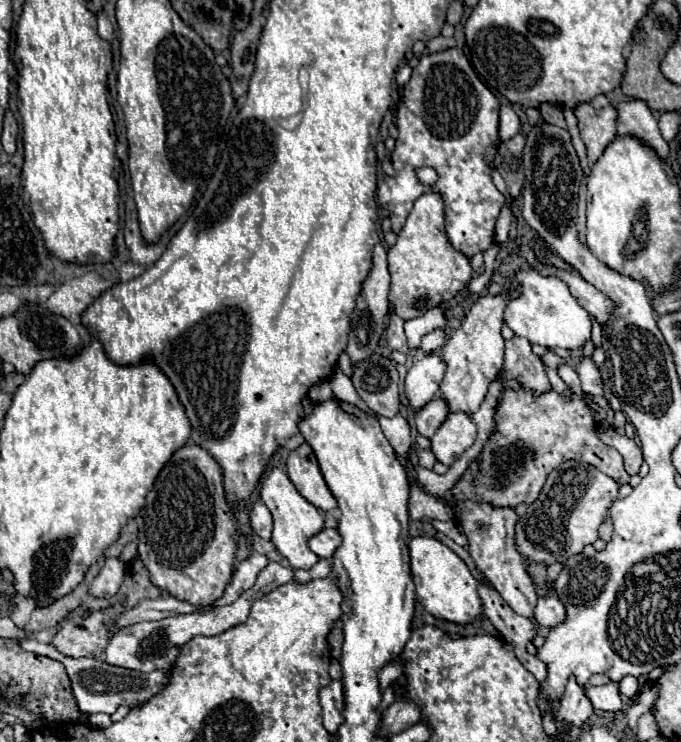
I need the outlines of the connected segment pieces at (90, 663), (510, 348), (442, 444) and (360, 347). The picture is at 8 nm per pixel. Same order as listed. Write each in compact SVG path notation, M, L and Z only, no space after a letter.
M34 638L24 640L20 646L24 650L48 656L48 658L58 660L58 662L64 664L64 668L68 672L68 678L72 682L72 694L76 696L76 704L80 708L80 722L88 722L88 718L92 714L98 714L98 712L114 714L116 708L122 706L122 704L130 706L130 708L134 708L136 704L144 704L146 700L150 700L154 694L158 694L168 684L168 676L162 670L142 674L142 672L110 666L110 664L106 664L102 660L96 660L96 658L72 658L72 656L64 656L64 654L56 652L56 648L50 646L50 644L40 644Z
M518 336L506 342L504 364L496 380L502 384L504 390L524 388L524 390L530 390L534 396L540 396L552 390L546 374L546 366L532 352L530 342Z
M452 412L432 436L432 452L438 462L452 466L476 440L476 424L464 412Z
M382 244L374 246L374 254L372 254L372 268L368 272L368 276L362 282L362 290L356 298L356 308L352 312L352 328L348 334L348 356L352 362L360 362L370 358L380 342L380 336L384 332L384 318L388 314L388 290L390 290L390 276L388 276L388 264L386 264L386 248Z

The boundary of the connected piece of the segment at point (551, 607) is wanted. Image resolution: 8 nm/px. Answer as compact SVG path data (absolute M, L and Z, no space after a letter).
M546 596L546 598L538 598L536 608L534 608L534 620L538 626L556 626L564 620L566 610L564 604L556 598L556 596Z

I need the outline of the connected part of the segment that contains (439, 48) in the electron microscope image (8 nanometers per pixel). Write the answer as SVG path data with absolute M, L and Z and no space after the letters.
M436 36L436 38L430 38L426 42L426 48L430 52L444 52L448 48L454 48L456 46L456 40L454 38L444 38L444 36Z

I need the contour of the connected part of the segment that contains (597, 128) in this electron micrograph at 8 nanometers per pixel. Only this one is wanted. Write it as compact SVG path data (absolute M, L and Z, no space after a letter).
M584 102L574 108L574 114L578 118L580 138L588 150L588 162L594 164L604 148L616 138L616 110L614 106L606 106L602 112Z

